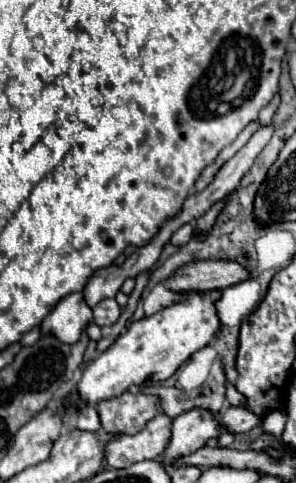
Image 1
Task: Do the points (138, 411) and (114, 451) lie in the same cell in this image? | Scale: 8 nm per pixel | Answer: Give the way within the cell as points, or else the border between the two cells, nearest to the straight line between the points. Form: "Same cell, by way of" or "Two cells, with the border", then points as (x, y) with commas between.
Two cells, with the border (118, 437), (134, 436), (134, 433), (141, 432), (142, 429), (145, 429), (147, 422), (153, 420), (161, 412)

